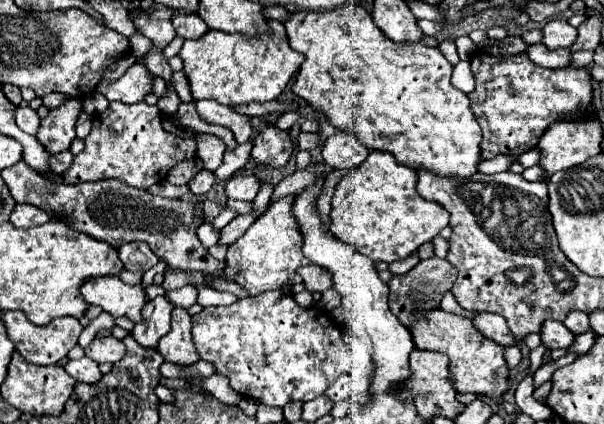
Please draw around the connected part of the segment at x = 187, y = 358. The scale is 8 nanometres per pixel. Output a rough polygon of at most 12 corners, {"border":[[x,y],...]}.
{"border":[[187,309],[172,311],[172,329],[158,343],[166,361],[190,365],[196,355]]}

